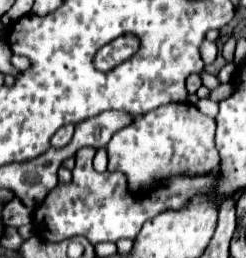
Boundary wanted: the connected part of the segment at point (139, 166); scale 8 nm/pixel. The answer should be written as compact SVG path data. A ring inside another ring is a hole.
M167 103L149 111L131 123L131 127L123 127L119 135L113 135L105 149L109 155L109 171L123 171L131 191L137 193L143 193L143 187L151 189L157 179L213 171L219 163L219 153L215 149L215 119L203 115L191 103Z

